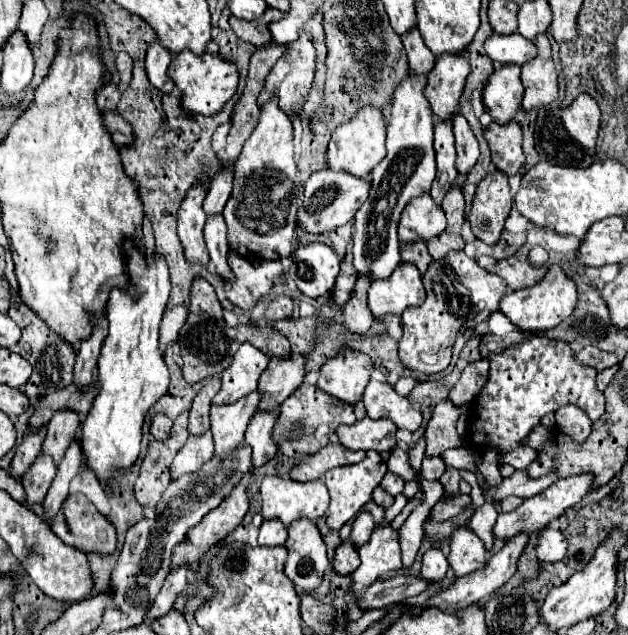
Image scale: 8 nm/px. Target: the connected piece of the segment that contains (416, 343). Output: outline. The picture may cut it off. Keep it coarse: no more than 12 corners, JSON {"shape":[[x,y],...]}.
{"shape":[[464,252],[432,260],[402,314],[400,360],[436,374],[506,284]]}

